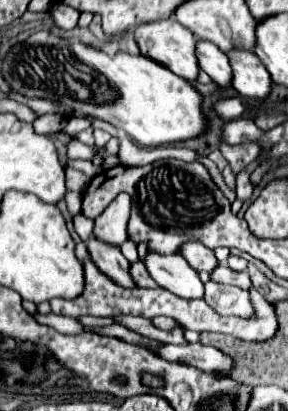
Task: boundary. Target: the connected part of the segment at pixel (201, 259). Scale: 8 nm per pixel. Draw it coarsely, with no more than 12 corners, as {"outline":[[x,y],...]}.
{"outline":[[199,241],[183,245],[181,255],[195,271],[219,265],[215,251]]}

